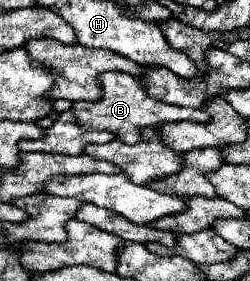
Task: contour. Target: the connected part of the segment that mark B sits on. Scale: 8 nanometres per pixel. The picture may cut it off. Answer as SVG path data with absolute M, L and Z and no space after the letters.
M102 73L100 75L104 97L100 101L76 101L72 105L72 111L86 129L108 129L116 133L118 139L124 143L138 143L142 141L142 129L144 127L162 127L166 123L178 123L178 121L192 121L192 123L208 123L212 117L206 111L170 105L160 99L154 99L146 93L146 85L140 81L140 77L132 77L128 73Z

